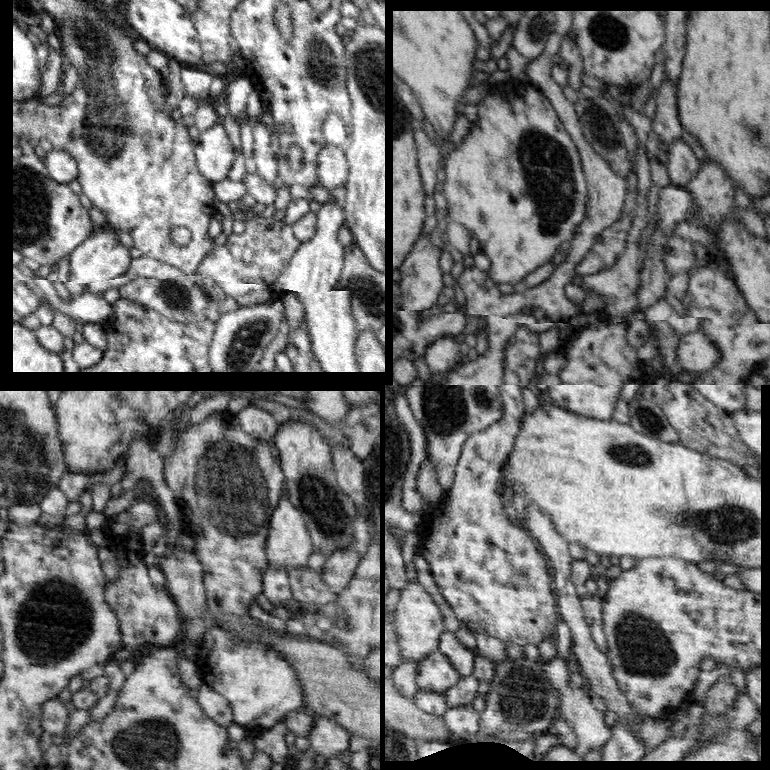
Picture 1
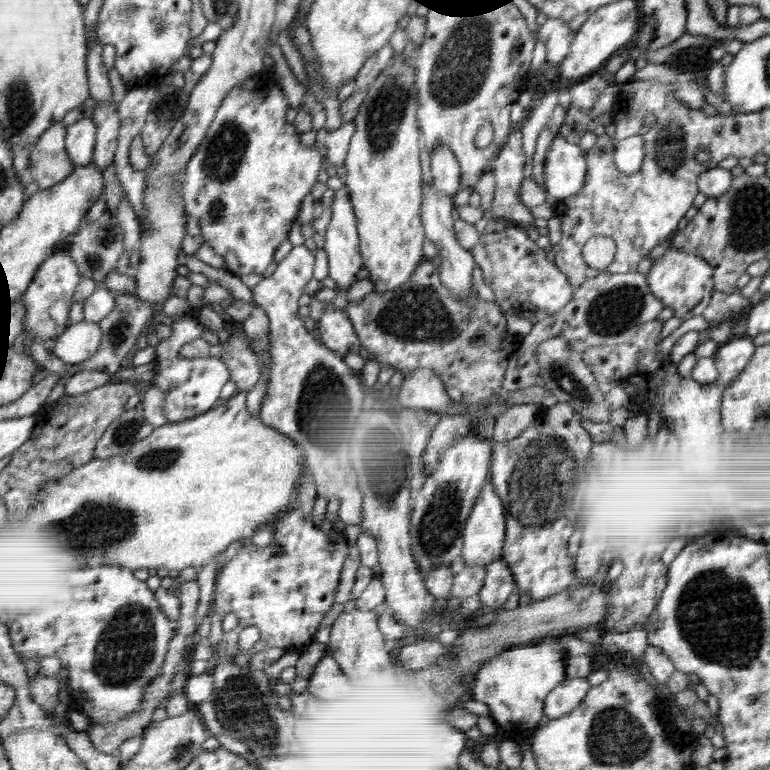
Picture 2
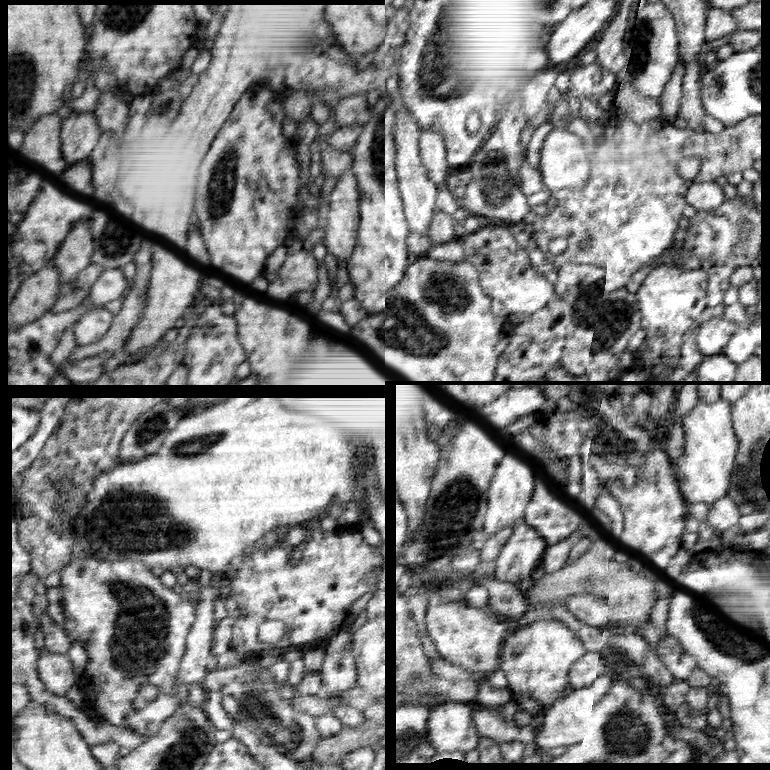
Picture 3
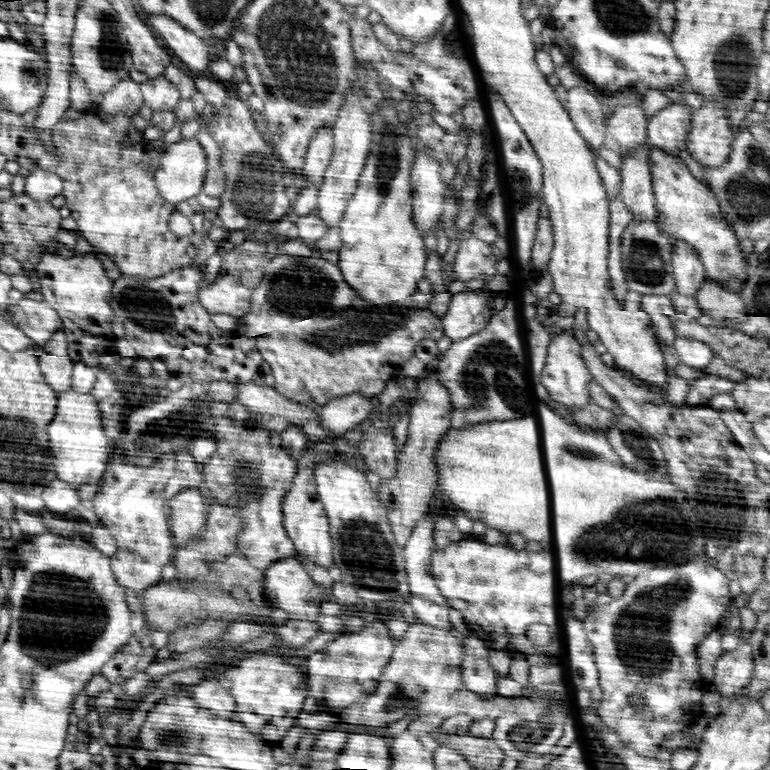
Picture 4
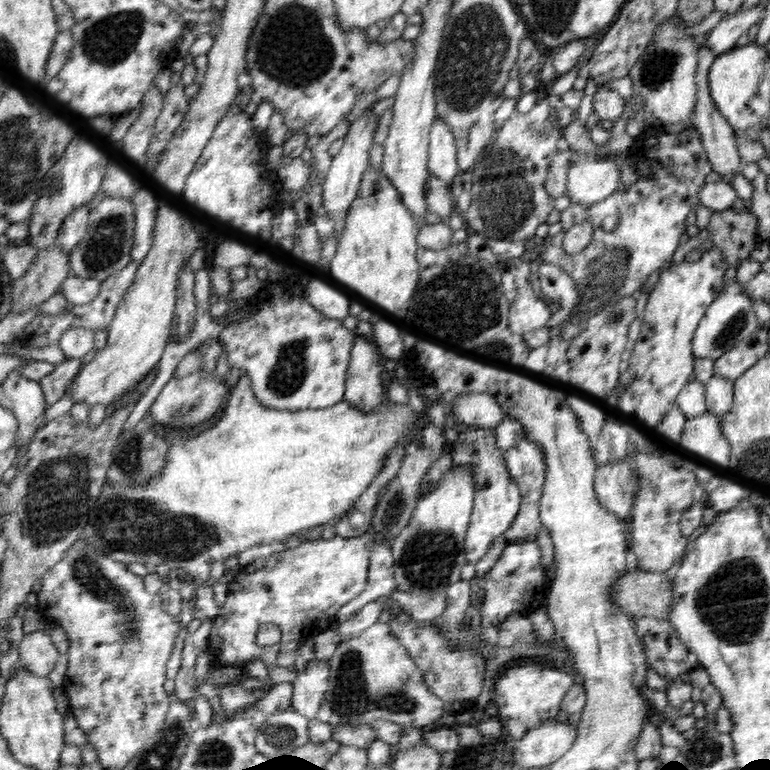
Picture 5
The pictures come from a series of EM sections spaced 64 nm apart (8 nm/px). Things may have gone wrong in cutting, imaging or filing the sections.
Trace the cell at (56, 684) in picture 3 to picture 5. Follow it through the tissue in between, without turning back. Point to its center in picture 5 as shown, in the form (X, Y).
(37, 654)

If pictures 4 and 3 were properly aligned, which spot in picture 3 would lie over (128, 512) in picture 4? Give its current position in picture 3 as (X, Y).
(656, 533)

